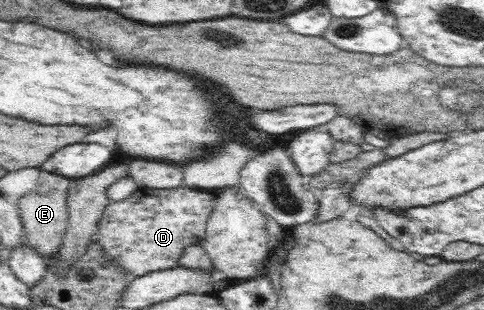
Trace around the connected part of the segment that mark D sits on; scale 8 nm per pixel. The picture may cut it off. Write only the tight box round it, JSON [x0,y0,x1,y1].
[93,188,217,278]

